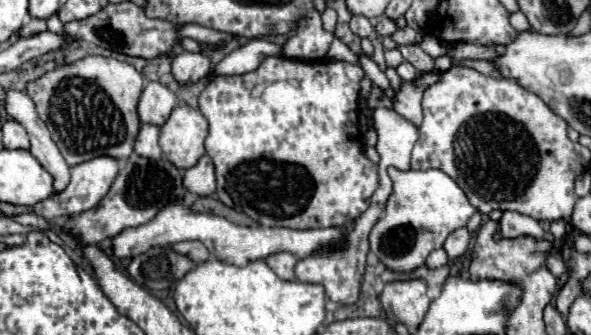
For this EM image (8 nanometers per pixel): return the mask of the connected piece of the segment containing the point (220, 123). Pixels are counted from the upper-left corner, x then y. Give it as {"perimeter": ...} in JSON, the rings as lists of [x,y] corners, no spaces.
{"perimeter":[[[268,57],[260,63],[256,71],[234,75],[234,77],[214,77],[206,89],[198,97],[198,109],[208,119],[208,137],[206,137],[206,153],[212,157],[216,167],[216,197],[236,211],[244,211],[248,217],[252,217],[256,223],[264,227],[290,227],[290,229],[312,229],[312,227],[344,227],[354,223],[370,203],[370,197],[374,195],[378,187],[378,165],[372,163],[364,155],[364,141],[360,131],[360,115],[358,115],[358,99],[360,99],[360,87],[358,81],[364,75],[362,67],[350,65],[344,61],[296,61],[296,59],[284,59],[284,57]]]}

